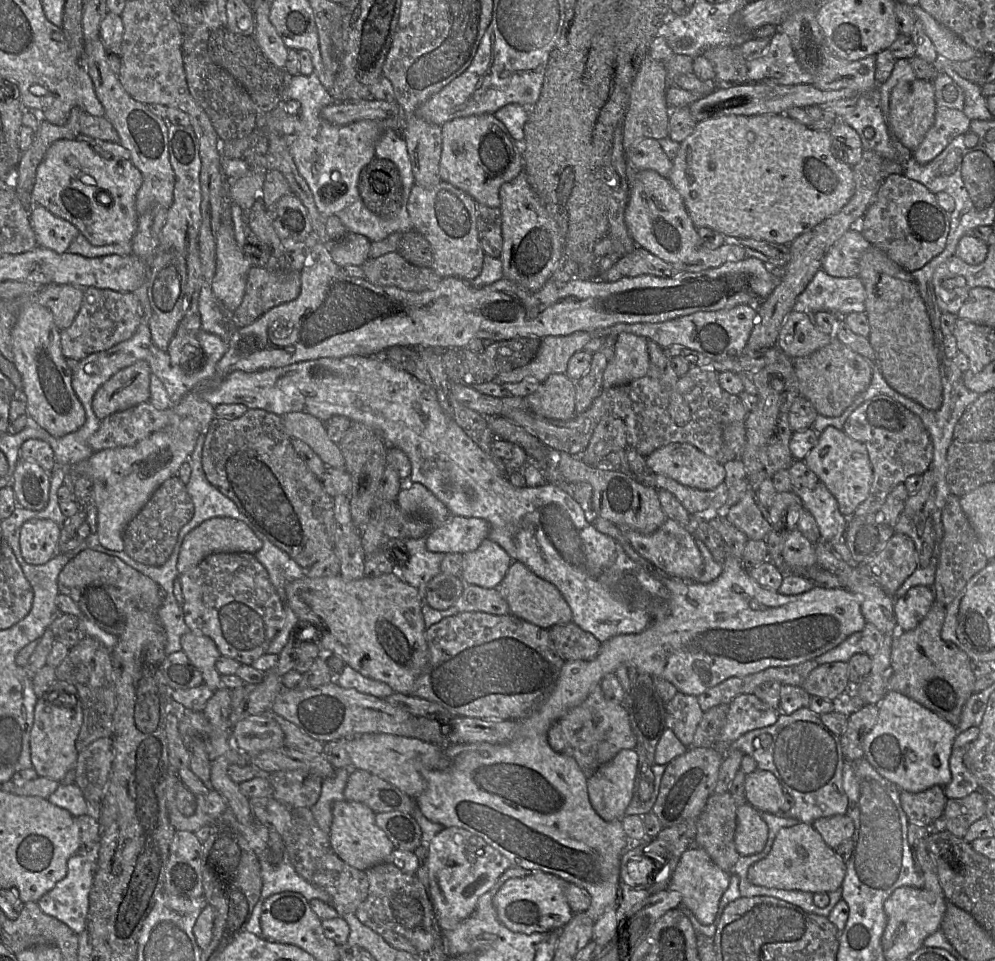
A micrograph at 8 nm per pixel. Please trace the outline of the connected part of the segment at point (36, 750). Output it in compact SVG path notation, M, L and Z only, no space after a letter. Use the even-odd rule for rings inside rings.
M58 679L41 698L37 699L30 733L30 754L32 768L35 769L39 777L61 783L67 772L75 767L78 757L75 744L83 722L82 707L77 700L77 689L72 684ZM61 689L76 696L70 696L70 701L67 703L71 707L75 706L75 708L60 707L49 702L49 700L55 698L55 694Z

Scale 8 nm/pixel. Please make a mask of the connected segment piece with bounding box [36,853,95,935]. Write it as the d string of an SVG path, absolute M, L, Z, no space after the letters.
M81 853L72 856L67 862L66 876L44 894L36 903L47 915L66 924L74 933L81 934L86 930L89 909L89 893L94 879L94 858L86 858Z

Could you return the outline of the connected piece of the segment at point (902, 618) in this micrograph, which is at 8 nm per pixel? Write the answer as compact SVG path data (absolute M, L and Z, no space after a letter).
M927 586L912 587L905 595L895 599L894 613L899 632L915 629L931 610L934 601L934 591Z

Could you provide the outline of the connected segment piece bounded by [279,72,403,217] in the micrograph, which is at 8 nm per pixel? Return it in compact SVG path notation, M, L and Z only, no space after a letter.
M292 75L289 86L280 95L281 100L296 100L300 103L300 131L290 140L290 153L299 174L312 191L319 213L323 217L336 215L340 210L351 205L359 197L358 181L362 169L375 158L375 145L387 130L402 131L402 112L400 117L385 120L363 120L348 125L334 125L321 117L321 110L334 102L331 94L320 83L317 75Z

